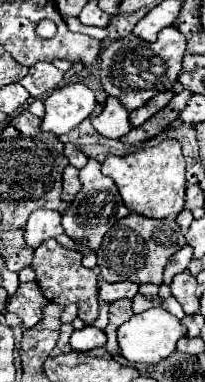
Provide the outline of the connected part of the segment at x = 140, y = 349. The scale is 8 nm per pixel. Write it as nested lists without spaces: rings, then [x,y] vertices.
[[[155,307],[155,309],[143,311],[143,313],[137,313],[127,323],[123,323],[117,329],[117,339],[119,339],[121,355],[129,363],[149,363],[149,365],[155,365],[155,363],[163,361],[165,357],[169,357],[177,349],[177,341],[185,333],[187,333],[187,327],[175,315],[171,315],[163,307]]]

